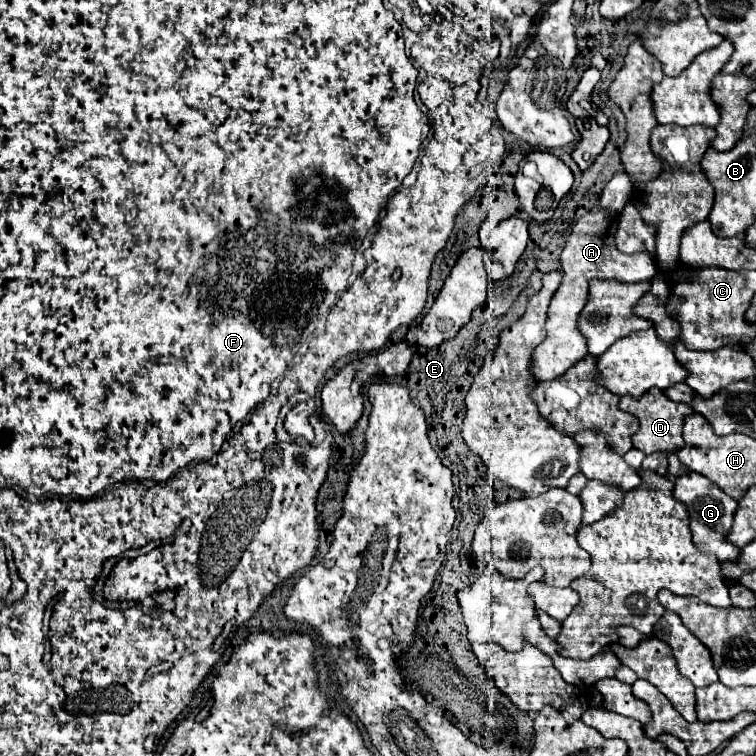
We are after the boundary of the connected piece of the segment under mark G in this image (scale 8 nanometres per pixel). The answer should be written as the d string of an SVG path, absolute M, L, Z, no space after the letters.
M696 471L684 473L676 479L674 487L674 499L684 503L690 511L690 531L692 531L692 543L702 549L702 553L714 553L720 563L736 561L740 555L740 549L734 547L728 541L728 533L734 521L734 511L738 509L738 503L728 497L718 485L714 485L704 475L698 475Z

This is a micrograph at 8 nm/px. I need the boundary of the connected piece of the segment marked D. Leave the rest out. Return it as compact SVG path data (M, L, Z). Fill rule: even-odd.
M654 387L654 389L646 391L646 395L642 395L642 397L624 395L620 399L620 409L628 411L640 419L640 429L632 437L632 443L642 453L646 453L646 455L658 453L658 451L668 453L668 451L676 451L678 447L682 447L682 423L684 423L684 417L692 413L692 409L686 403L670 401L670 399L666 399L666 393L662 389Z

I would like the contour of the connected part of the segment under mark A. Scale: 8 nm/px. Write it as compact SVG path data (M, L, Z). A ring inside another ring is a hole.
M596 209L586 213L572 229L572 235L568 237L568 243L562 251L562 271L564 279L558 291L552 297L550 309L548 309L548 321L546 331L548 337L544 343L540 343L534 349L532 355L532 373L536 381L548 381L554 377L564 375L578 359L586 357L586 339L582 339L582 333L578 331L578 315L582 313L582 307L586 305L588 295L588 283L590 279L618 279L626 283L636 281L650 281L656 275L656 263L646 255L646 251L640 253L620 253L618 247L614 247L614 231L618 229L618 217L606 209Z

